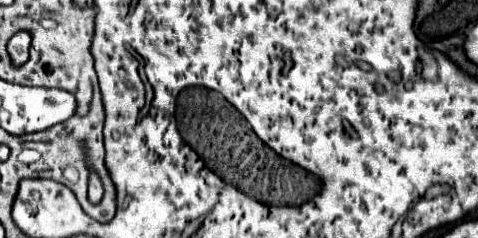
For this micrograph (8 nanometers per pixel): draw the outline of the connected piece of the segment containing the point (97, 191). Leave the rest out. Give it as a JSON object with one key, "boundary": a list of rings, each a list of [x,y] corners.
{"boundary":[[[91,173],[91,179],[89,179],[89,201],[93,205],[97,205],[101,201],[101,197],[103,197],[103,185],[101,185],[99,177],[95,173]]]}

